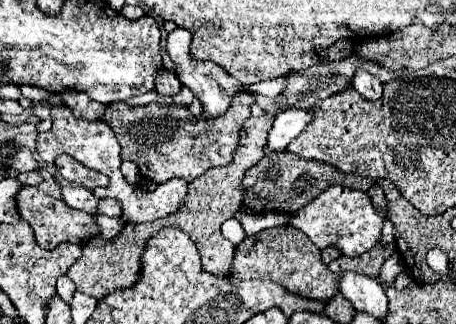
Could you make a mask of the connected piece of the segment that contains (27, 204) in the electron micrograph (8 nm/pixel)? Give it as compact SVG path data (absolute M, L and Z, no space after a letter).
M23 187L23 191L17 195L17 209L21 219L25 219L33 227L37 243L45 249L53 249L55 245L65 241L83 243L97 235L97 225L89 213L67 207L65 201L57 201L37 187Z

